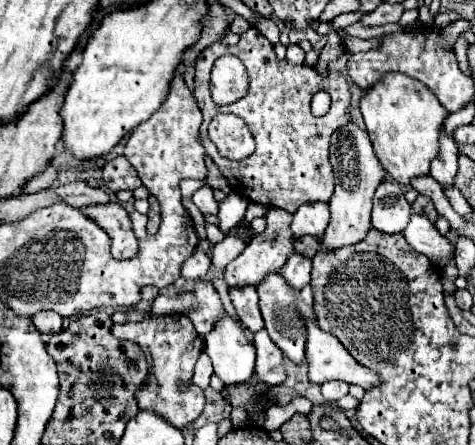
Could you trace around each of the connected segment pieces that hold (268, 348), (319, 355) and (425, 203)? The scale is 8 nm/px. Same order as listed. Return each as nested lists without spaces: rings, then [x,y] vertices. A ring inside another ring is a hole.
[[[260,330],[254,334],[254,346],[256,346],[254,374],[260,378],[260,382],[264,382],[268,386],[282,384],[286,380],[282,350],[270,340],[266,330]]]
[[[306,320],[306,328],[308,328],[306,358],[310,362],[308,376],[314,384],[324,384],[326,380],[340,380],[348,384],[362,386],[364,390],[372,390],[372,388],[376,388],[376,384],[380,384],[380,376],[376,376],[376,372],[372,372],[370,368],[364,368],[362,364],[358,364],[350,356],[350,352],[340,344],[340,340],[336,336],[332,336],[330,332],[324,332],[320,326],[316,326],[310,320]]]
[[[422,196],[422,208],[418,208],[418,214],[424,214],[430,222],[436,222],[436,218],[438,218],[438,212],[436,212],[432,200],[428,200],[426,196]]]

